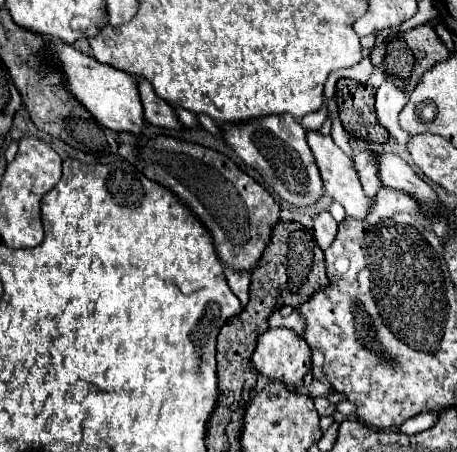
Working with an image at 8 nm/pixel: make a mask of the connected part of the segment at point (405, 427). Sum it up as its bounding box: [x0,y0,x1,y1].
[400,412,438,434]

